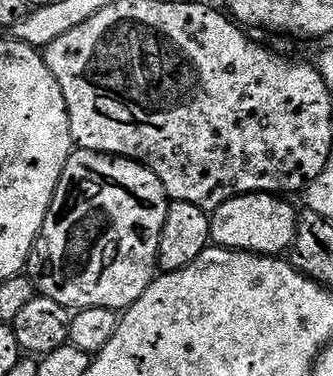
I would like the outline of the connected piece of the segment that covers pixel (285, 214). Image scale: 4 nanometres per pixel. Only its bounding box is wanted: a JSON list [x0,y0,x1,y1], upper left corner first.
[210,194,295,255]

